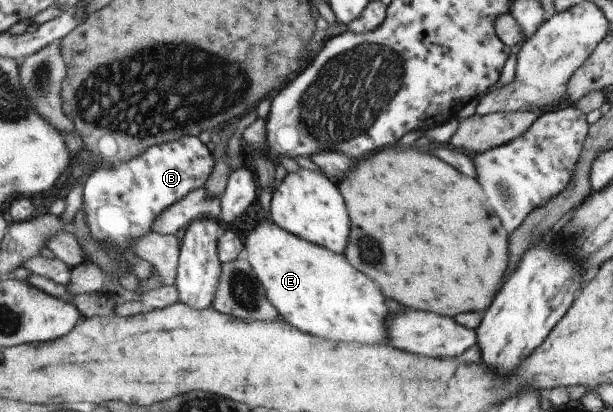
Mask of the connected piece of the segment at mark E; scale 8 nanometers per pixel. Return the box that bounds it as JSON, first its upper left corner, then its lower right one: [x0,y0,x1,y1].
[244,221,387,344]

